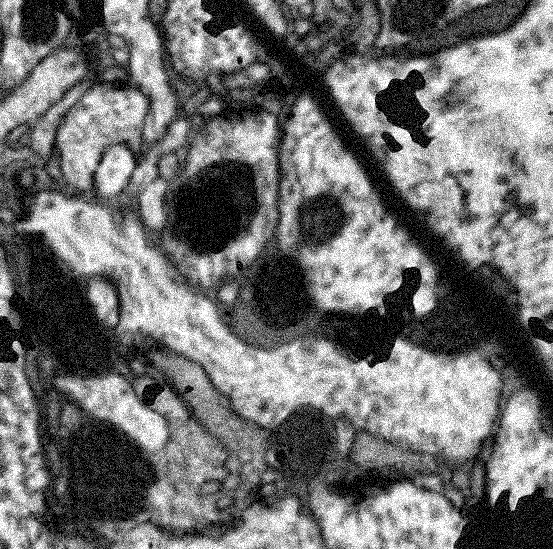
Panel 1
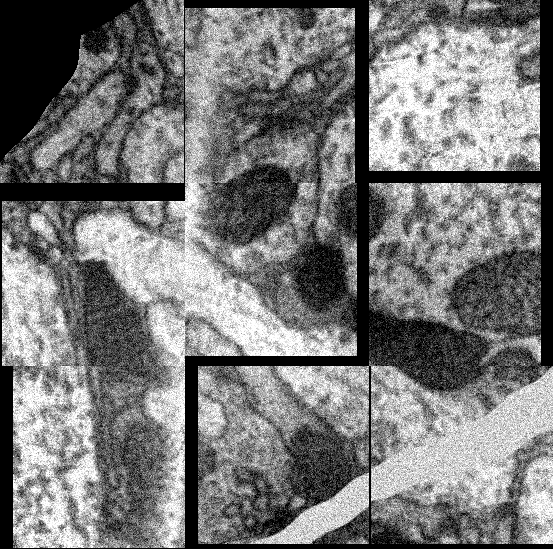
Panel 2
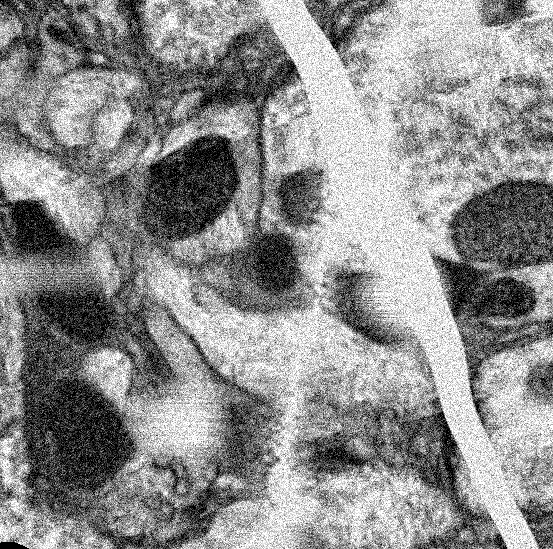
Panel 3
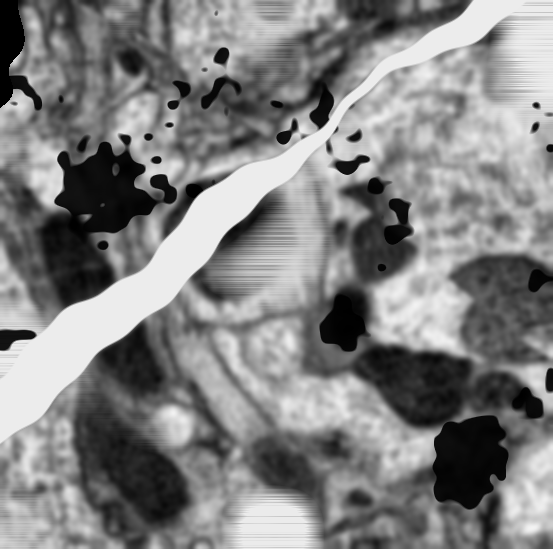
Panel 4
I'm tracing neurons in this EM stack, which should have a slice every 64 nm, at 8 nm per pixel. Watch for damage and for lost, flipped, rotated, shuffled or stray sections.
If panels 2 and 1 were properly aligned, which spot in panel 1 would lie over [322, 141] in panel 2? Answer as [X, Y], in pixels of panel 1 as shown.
[286, 132]

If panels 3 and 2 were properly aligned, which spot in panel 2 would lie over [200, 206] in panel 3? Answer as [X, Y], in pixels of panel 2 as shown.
[252, 218]

